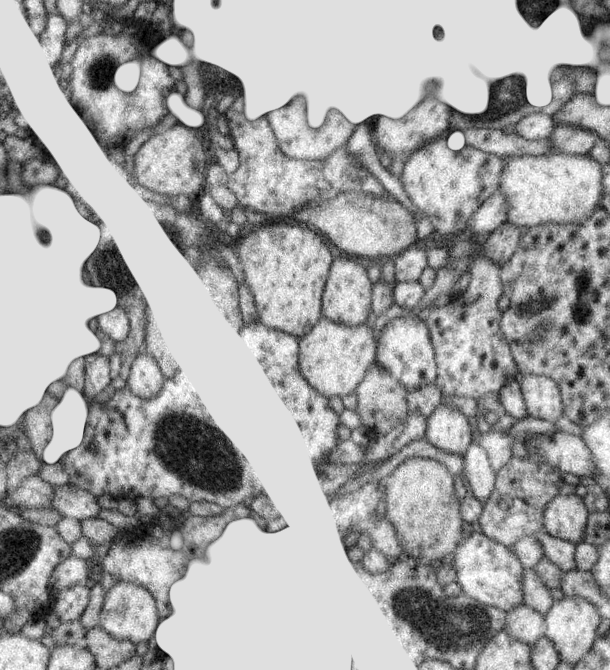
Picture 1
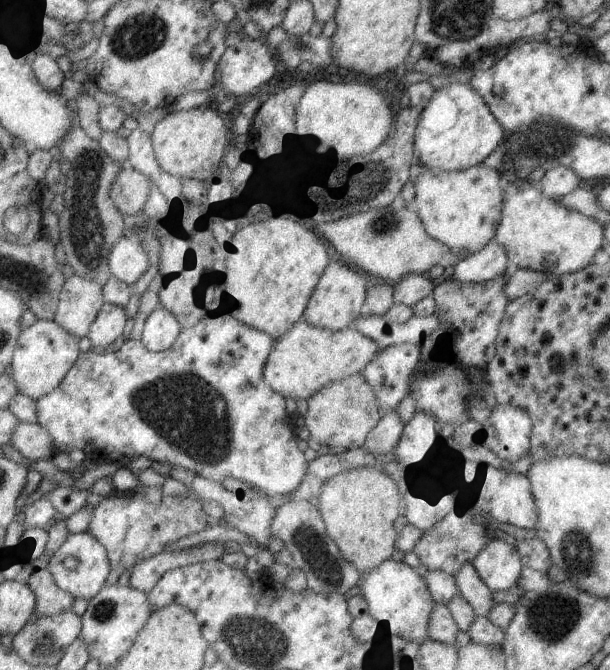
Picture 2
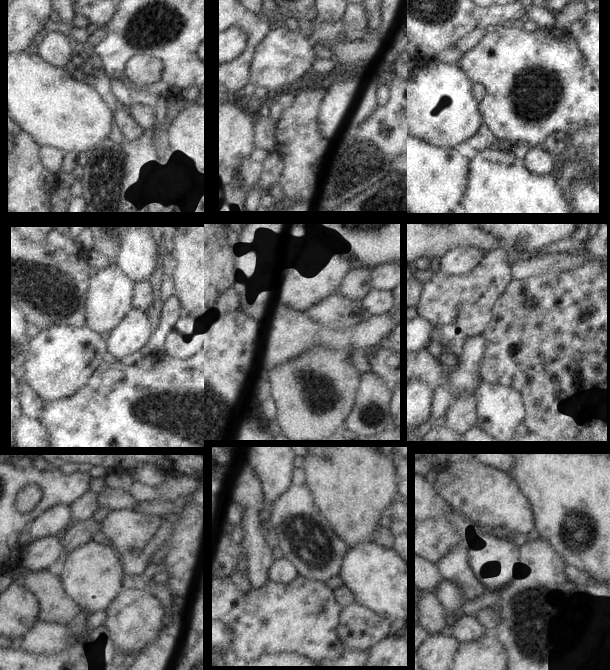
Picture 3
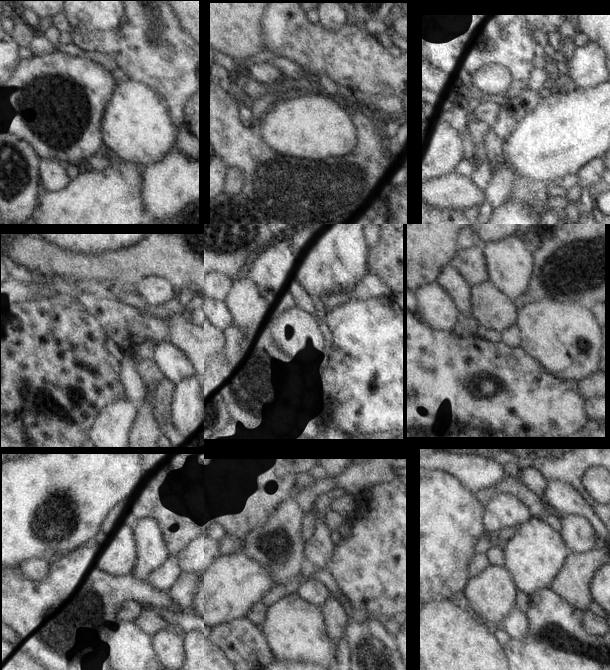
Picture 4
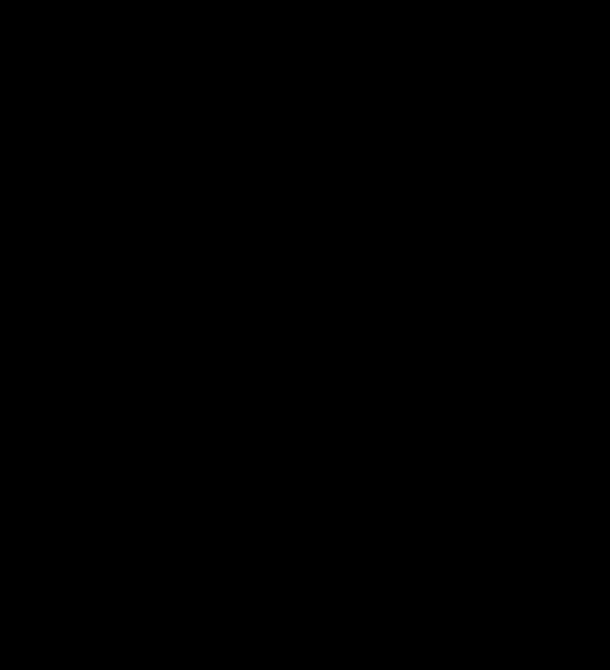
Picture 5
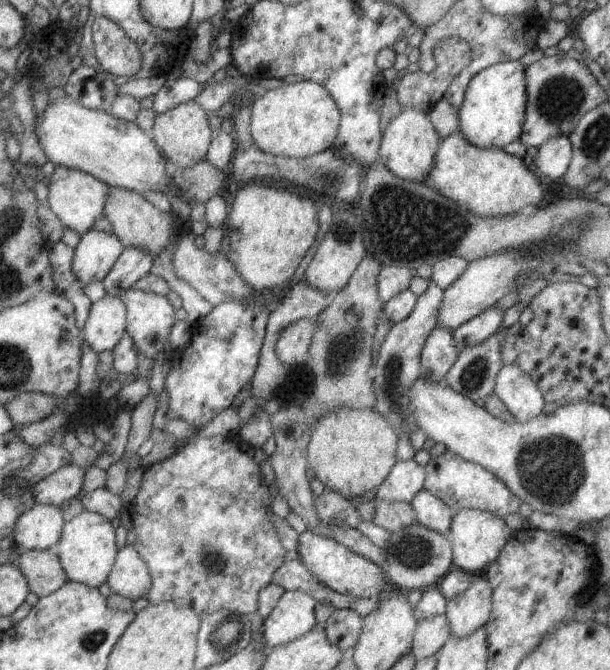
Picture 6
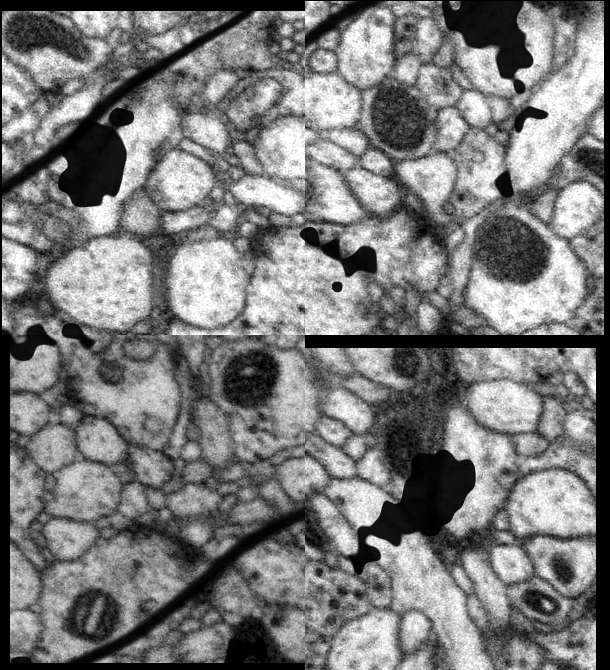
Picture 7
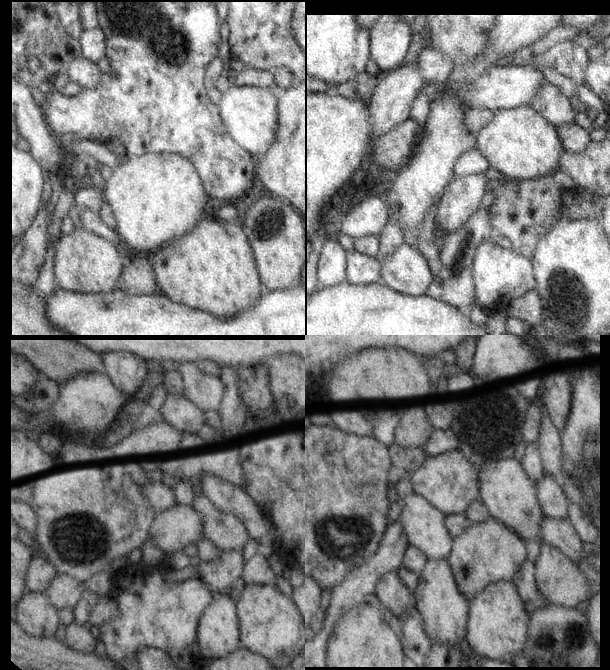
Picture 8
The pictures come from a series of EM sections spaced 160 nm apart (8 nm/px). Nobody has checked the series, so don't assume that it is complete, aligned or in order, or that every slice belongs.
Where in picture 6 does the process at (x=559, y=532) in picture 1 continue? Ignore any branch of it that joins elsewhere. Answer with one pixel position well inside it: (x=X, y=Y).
(x=476, y=537)

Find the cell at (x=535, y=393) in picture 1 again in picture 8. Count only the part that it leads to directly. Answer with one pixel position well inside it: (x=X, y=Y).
(x=499, y=276)

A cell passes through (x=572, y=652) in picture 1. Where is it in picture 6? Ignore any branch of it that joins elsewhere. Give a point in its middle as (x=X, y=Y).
(x=468, y=612)

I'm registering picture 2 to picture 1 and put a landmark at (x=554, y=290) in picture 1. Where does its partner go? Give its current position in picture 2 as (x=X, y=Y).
(x=544, y=346)

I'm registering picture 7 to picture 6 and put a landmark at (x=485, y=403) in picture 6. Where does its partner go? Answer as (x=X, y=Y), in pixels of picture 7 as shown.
(x=557, y=181)

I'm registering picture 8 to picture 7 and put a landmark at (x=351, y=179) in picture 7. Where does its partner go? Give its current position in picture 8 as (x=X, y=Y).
(x=576, y=437)

